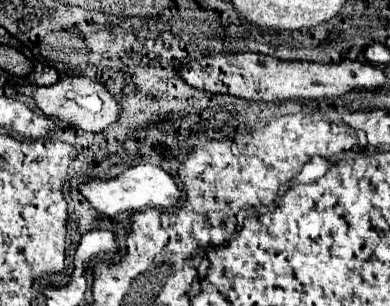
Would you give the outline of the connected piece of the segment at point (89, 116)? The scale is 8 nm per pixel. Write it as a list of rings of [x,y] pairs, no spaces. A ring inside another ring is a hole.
[[[60,76],[56,84],[52,86],[40,86],[32,94],[36,106],[42,110],[44,116],[52,120],[62,120],[72,128],[80,128],[84,132],[102,132],[120,116],[120,106],[114,100],[114,96],[100,84],[84,76]],[[94,98],[100,98],[102,106],[94,108]]]

